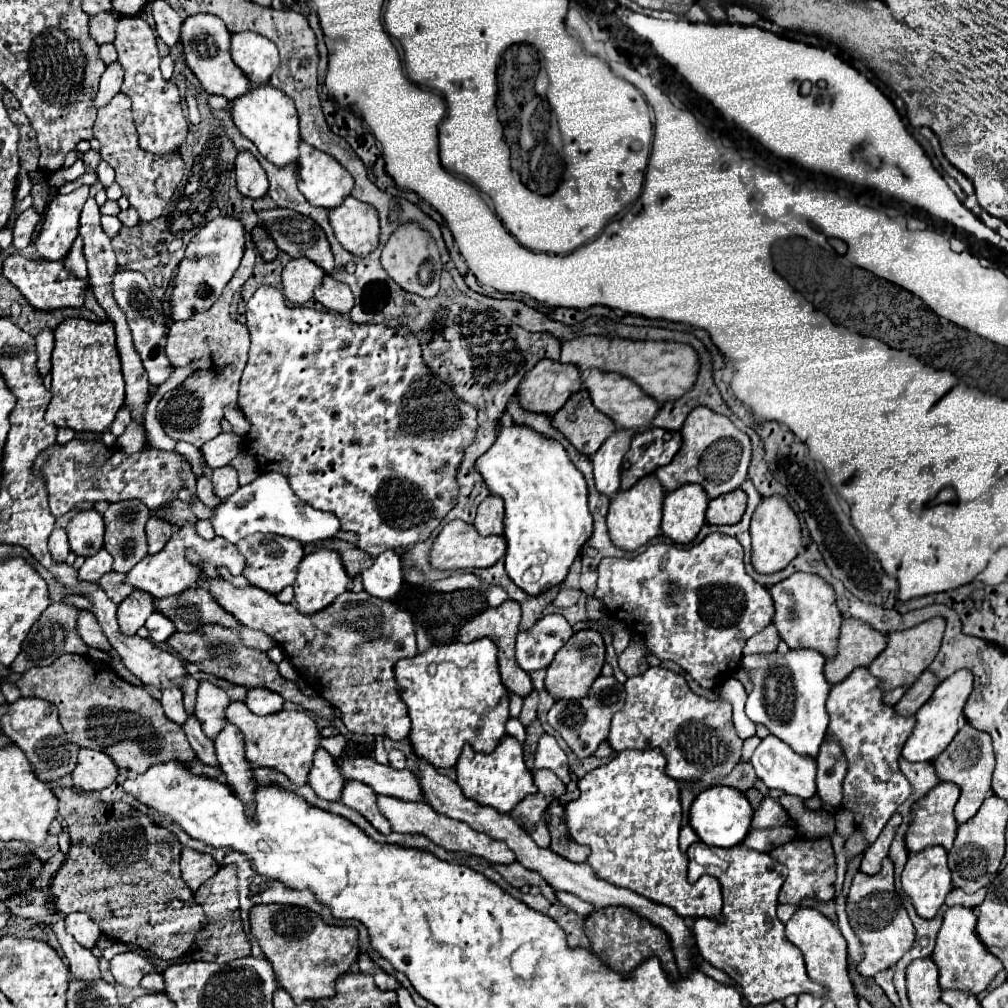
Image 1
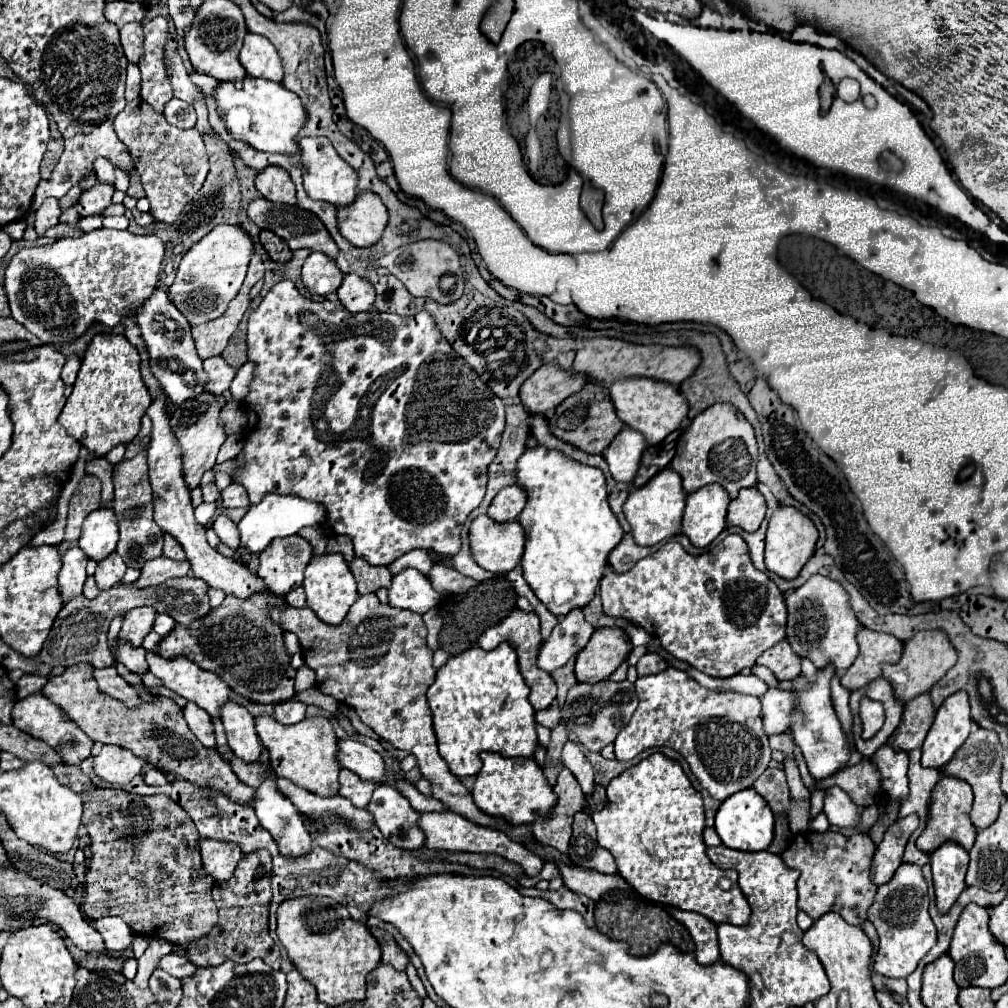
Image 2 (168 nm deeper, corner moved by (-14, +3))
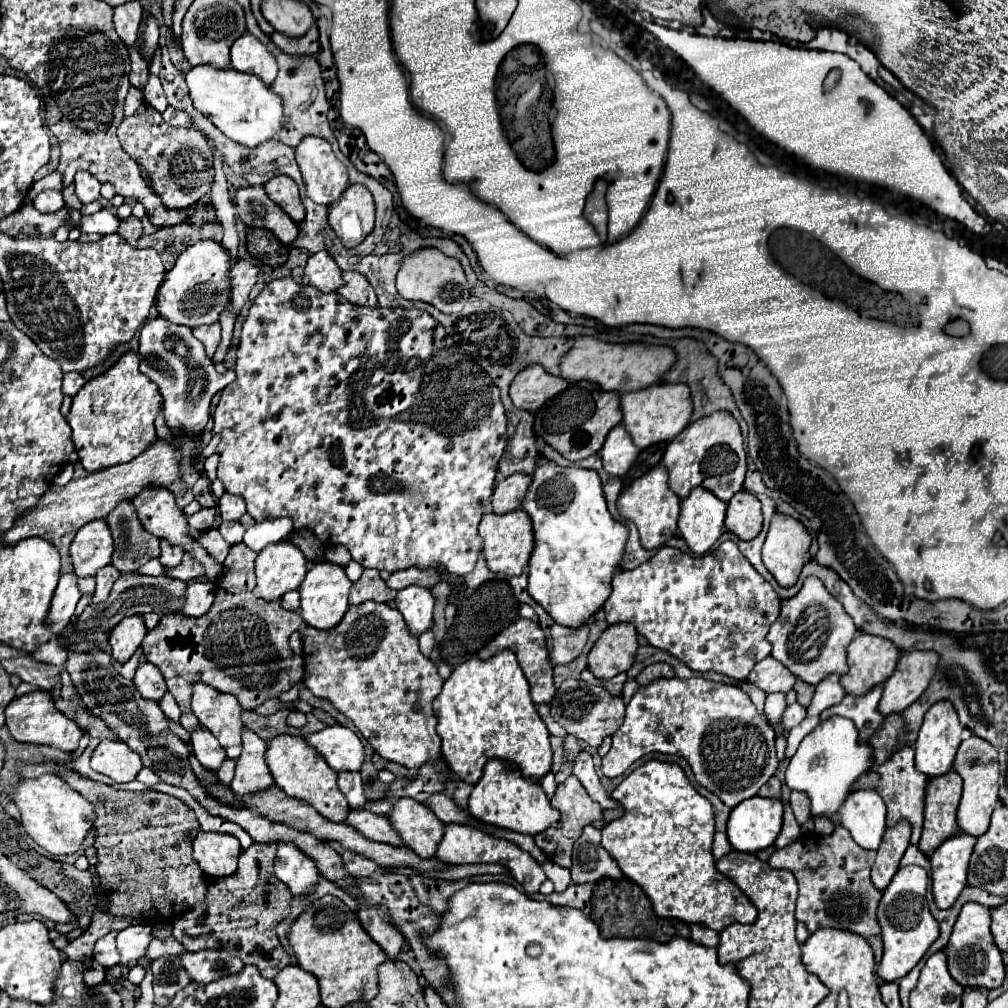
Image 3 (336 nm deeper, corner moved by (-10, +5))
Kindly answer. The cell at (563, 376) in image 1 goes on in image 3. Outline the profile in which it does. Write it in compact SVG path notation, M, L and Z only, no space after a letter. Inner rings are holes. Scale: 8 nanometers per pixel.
M531 364L515 376L509 388L509 396L517 408L535 412L545 404L545 400L563 392L567 386L569 386L567 380L551 376L539 364Z

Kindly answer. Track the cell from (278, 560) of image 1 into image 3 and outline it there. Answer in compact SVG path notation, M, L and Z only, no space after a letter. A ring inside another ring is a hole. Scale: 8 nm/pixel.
M287 540L267 546L255 560L257 586L253 594L269 602L281 600L285 592L299 588L307 574L305 564L307 560L303 552Z

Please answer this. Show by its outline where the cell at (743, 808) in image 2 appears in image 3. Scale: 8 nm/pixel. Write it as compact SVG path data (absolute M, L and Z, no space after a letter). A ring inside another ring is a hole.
M753 796L733 808L727 836L737 852L759 852L771 846L783 826L783 802Z

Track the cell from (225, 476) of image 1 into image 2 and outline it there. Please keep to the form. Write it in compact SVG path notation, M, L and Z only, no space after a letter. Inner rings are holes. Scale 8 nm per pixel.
M231 482L223 492L221 492L221 498L223 498L223 504L227 508L249 508L251 502L249 502L249 496L247 496L247 490L239 484L239 482Z

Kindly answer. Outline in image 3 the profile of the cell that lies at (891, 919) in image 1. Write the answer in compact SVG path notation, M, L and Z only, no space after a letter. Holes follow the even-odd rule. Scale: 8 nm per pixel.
M905 866L893 876L891 884L883 890L877 918L883 930L885 952L877 976L885 982L895 982L909 974L915 968L915 964L923 958L923 954L929 950L929 946L939 938L939 924L931 916L929 906L925 902L925 888L927 872L919 866Z

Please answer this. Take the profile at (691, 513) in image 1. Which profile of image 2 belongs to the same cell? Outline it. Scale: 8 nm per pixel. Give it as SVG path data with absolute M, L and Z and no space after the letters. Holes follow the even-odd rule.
M707 484L687 496L683 514L683 534L693 546L705 548L727 526L727 506L731 498L719 484Z

